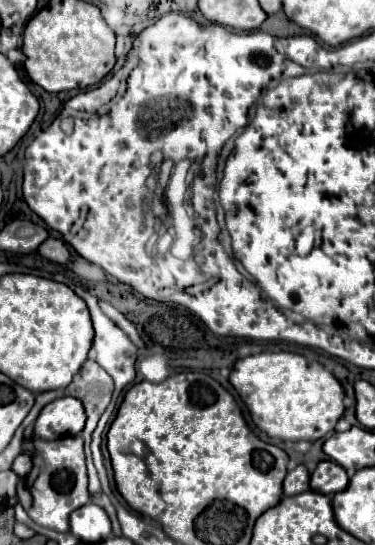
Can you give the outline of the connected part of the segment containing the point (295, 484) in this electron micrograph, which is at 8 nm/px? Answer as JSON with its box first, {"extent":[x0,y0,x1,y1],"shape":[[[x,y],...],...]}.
{"extent":[283,464,309,496],"shape":[[[303,464],[293,468],[283,482],[283,496],[295,496],[309,490],[309,472]]]}

